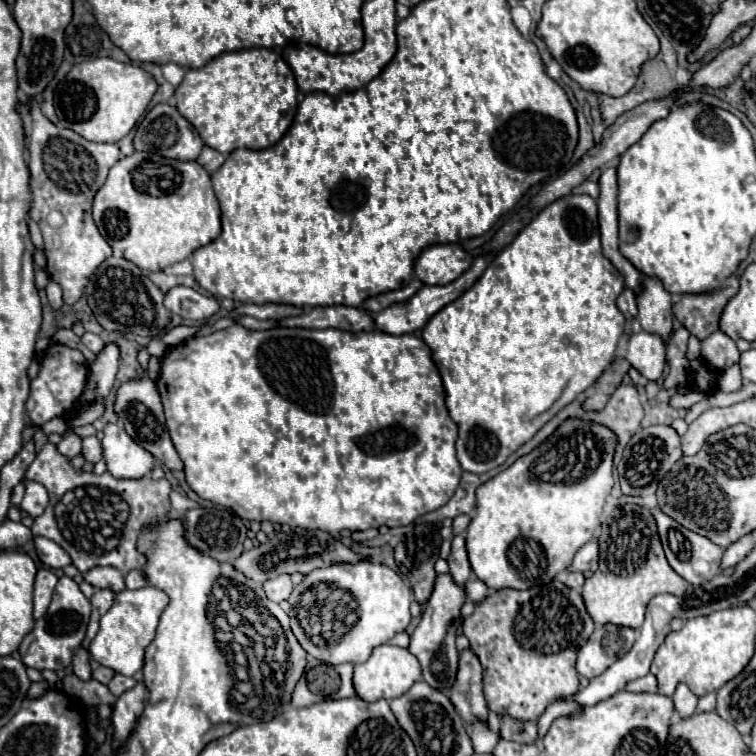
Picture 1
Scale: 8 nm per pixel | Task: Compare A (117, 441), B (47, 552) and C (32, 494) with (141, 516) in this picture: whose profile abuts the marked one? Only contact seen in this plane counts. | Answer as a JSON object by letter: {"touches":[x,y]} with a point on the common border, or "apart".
{"A":{"touches":[125,478]},"B":{"touches":[56,544]},"C":{"touches":[46,492]}}

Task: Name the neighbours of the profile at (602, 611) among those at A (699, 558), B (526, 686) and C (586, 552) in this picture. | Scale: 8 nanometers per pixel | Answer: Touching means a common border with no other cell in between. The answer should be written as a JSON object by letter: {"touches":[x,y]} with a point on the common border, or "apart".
{"A":{"touches":[663,550]},"B":{"touches":[586,609]},"C":{"touches":[598,554]}}

